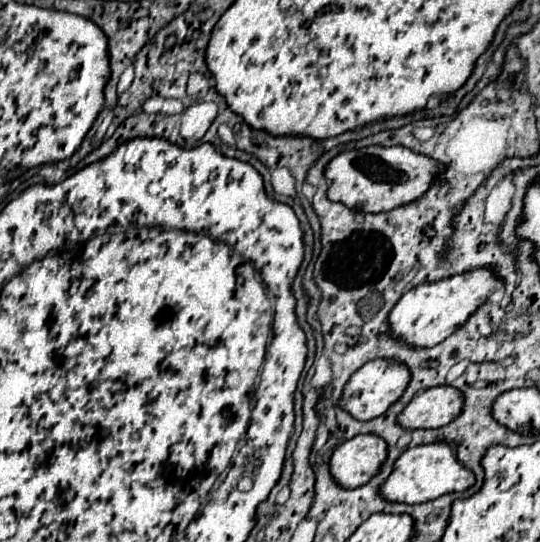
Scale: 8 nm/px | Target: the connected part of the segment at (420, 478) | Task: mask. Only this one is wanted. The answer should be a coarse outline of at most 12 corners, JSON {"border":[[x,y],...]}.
{"border":[[446,443],[406,449],[378,493],[426,503],[474,485]]}

